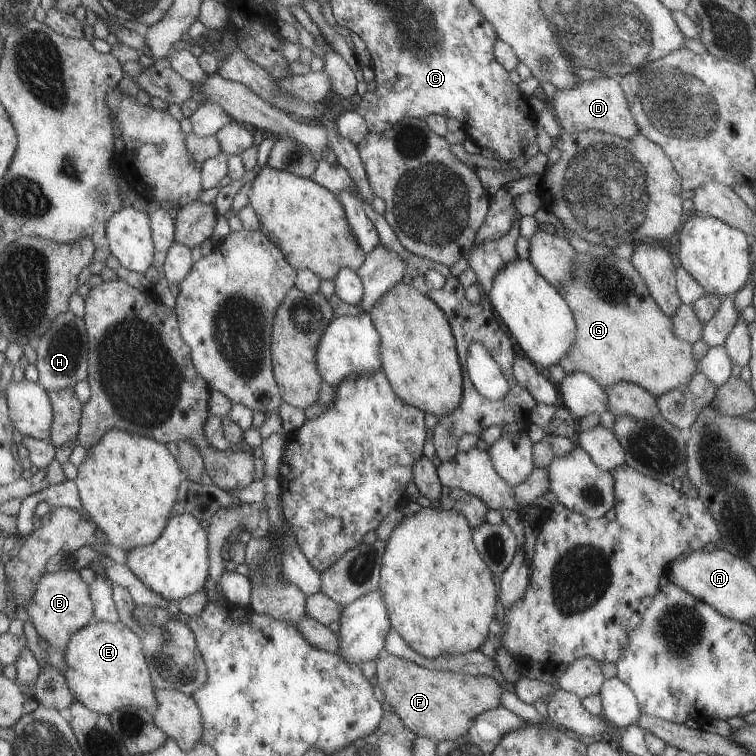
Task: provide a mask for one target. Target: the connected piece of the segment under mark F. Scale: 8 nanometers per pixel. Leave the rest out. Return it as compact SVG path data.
M385 653L376 663L378 685L384 694L384 700L394 708L394 712L402 719L411 731L417 736L432 739L435 743L442 740L454 740L466 734L470 722L487 710L498 708L502 698L502 687L491 676L462 675L452 671L437 671L427 669L410 660L398 658L396 655Z

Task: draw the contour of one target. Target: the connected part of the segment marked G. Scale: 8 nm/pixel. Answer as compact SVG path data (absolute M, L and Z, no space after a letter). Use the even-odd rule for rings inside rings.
M579 251L576 252L574 262L575 282L570 280L559 289L573 309L578 327L574 345L559 361L565 374L584 372L603 388L626 381L641 386L655 397L662 396L674 388L686 386L699 371L699 364L692 354L692 344L674 334L673 319L658 306L637 267L631 261L615 255L592 258Z

